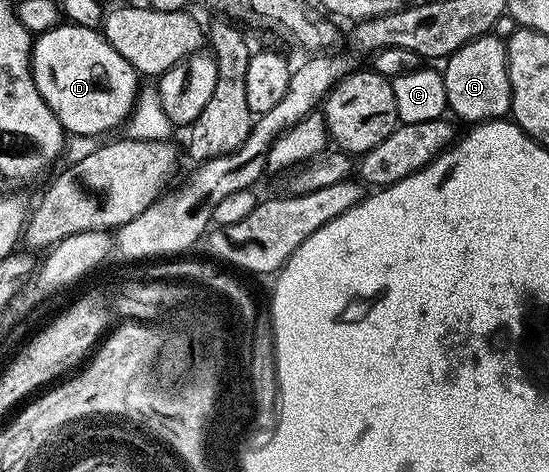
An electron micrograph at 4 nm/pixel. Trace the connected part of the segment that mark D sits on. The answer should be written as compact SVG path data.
M63 21L58 26L41 32L33 40L30 52L30 71L34 75L34 84L40 89L40 97L56 113L63 131L70 135L90 135L102 137L105 131L113 127L121 128L130 118L140 90L140 76L112 45L102 36L101 30L82 28L76 23Z

